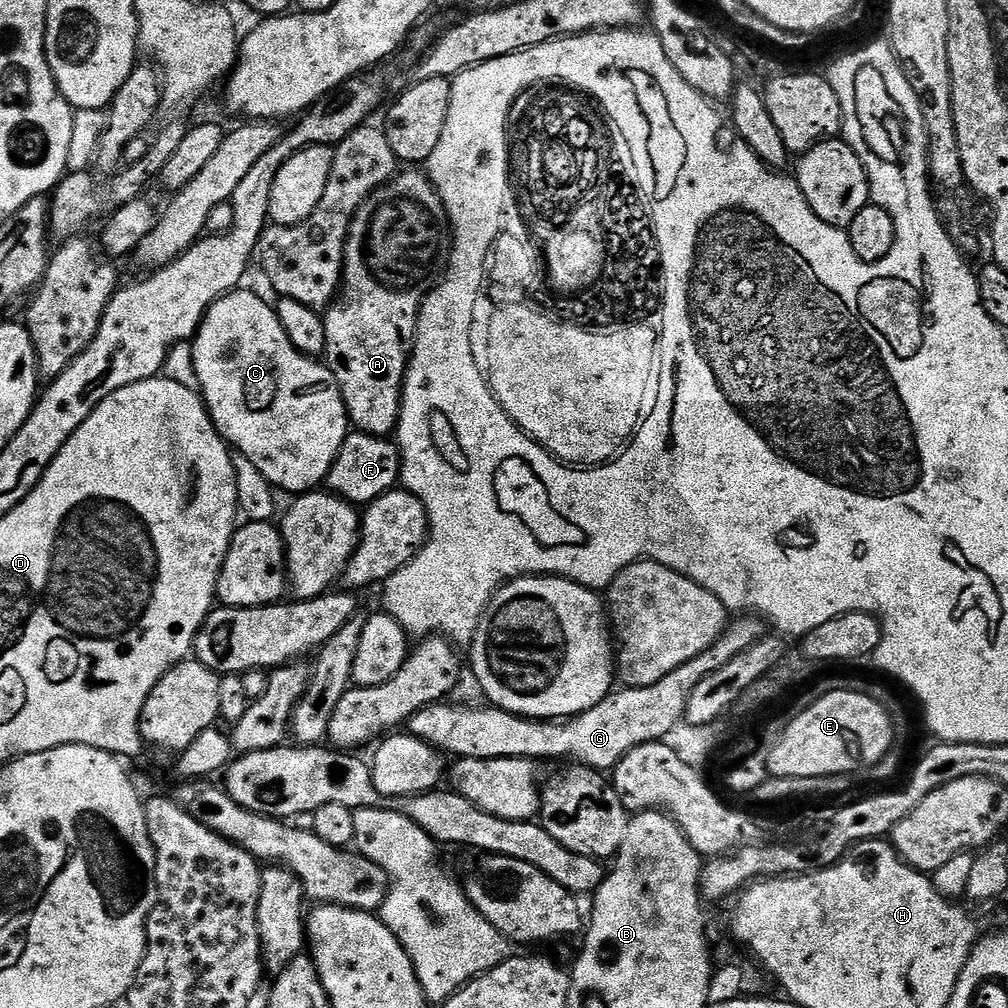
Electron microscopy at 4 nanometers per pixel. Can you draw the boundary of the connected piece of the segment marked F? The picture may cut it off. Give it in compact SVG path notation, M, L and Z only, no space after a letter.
M356 430L345 438L334 466L328 472L326 488L327 491L347 500L349 504L367 506L382 494L393 491L399 484L399 447L391 439Z

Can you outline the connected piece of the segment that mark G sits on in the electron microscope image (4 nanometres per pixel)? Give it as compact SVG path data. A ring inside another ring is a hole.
M752 614L741 615L733 619L716 642L702 654L698 654L698 658L690 658L690 662L666 674L666 678L654 682L654 686L625 687L620 690L624 692L610 694L605 700L598 702L598 706L563 722L534 720L491 706L467 708L464 704L441 702L427 704L422 710L415 712L408 719L406 728L411 735L437 752L452 758L514 758L533 762L568 759L568 762L575 762L580 766L611 770L630 750L668 738L679 726L680 720L682 724L685 719L688 699L694 686L698 686L698 682L702 682L706 674L722 670L722 666L726 666L730 658L754 646L765 632L766 624L763 619Z

